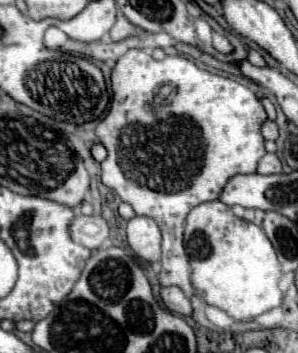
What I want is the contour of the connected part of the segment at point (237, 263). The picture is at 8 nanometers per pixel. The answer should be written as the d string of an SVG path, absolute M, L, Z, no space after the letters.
M220 200L192 208L186 218L184 246L192 266L192 286L204 302L236 320L254 320L282 304L282 292L278 288L282 268L272 242L260 226L234 216L232 208Z

